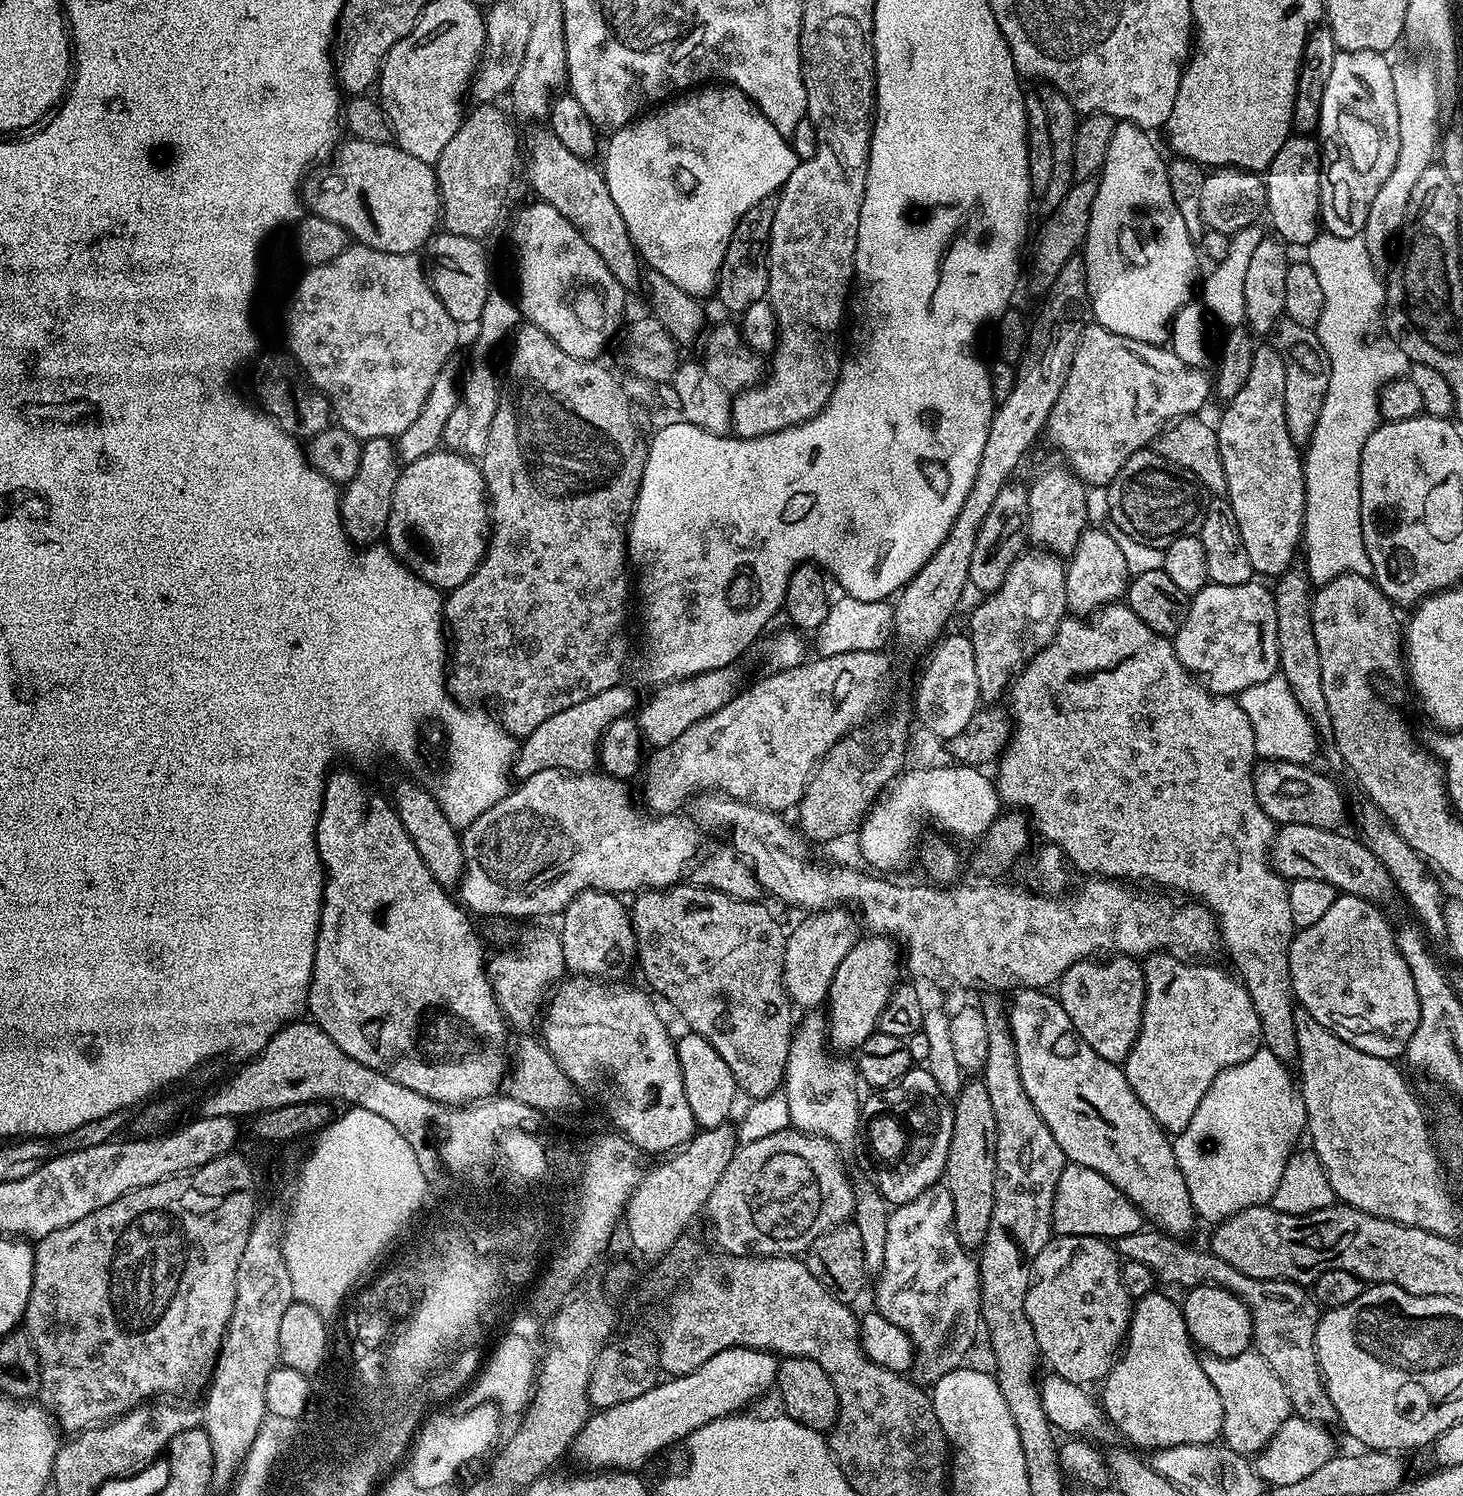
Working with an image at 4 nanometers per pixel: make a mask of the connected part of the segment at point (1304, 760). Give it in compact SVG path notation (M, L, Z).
M1281 674L1271 676L1258 686L1250 686L1239 693L1240 709L1254 726L1256 755L1268 762L1289 760L1292 764L1308 764L1318 756L1316 728L1294 698L1293 691Z

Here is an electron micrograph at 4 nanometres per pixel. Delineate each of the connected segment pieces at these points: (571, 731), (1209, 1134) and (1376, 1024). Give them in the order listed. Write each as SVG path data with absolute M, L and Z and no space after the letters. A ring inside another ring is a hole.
M621 682L610 686L610 690L602 690L602 694L594 694L594 698L585 698L583 702L574 702L574 706L566 706L558 714L553 714L551 718L546 718L538 730L534 730L528 736L523 737L519 745L514 761L514 772L521 781L529 780L538 770L554 770L559 768L560 771L569 774L579 774L582 772L593 771L597 767L598 757L600 755L600 740L608 726L615 719L631 717L637 711L638 700L636 704L636 692L632 688L627 688L627 683Z
M1261 1046L1246 1062L1230 1066L1214 1078L1206 1098L1194 1110L1190 1126L1175 1137L1176 1161L1186 1178L1192 1205L1201 1221L1219 1222L1227 1216L1238 1214L1259 1204L1268 1204L1278 1190L1287 1160L1294 1153L1300 1135L1305 1135L1308 1115L1300 1096L1297 1081L1290 1073L1289 1065L1283 1064L1269 1048Z
M1337 895L1334 906L1326 910L1326 915L1318 918L1314 926L1299 929L1292 938L1288 951L1288 965L1292 979L1292 995L1299 1007L1326 1026L1342 1042L1374 1054L1374 1058L1399 1061L1405 1055L1414 1030L1418 1030L1420 1007L1418 990L1414 990L1414 978L1410 976L1410 966L1396 945L1393 925L1388 925L1381 909L1370 900L1357 896Z

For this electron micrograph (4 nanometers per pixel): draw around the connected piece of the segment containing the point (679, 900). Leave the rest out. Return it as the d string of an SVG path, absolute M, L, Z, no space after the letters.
M681 882L663 890L644 890L633 900L636 901L631 901L630 911L632 913L632 928L636 932L636 955L638 965L640 964L645 978L648 979L649 985L647 984L647 987L653 993L661 992L684 1015L685 1022L689 1024L687 1027L691 1031L697 1032L699 1036L706 1037L710 1046L714 1046L714 1050L718 1050L718 1054L722 1054L722 1062L726 1062L726 1066L730 1066L730 1074L734 1074L734 1082L743 1095L745 1092L748 1098L761 1100L770 1094L781 1091L794 1033L794 1020L792 1024L794 1005L784 985L784 951L788 941L786 928L783 928L776 921L775 914L764 905L764 902L730 898L726 894L715 892L712 888L700 888L691 882Z

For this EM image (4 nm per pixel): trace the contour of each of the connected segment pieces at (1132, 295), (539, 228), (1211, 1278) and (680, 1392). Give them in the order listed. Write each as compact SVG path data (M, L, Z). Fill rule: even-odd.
M1117 123L1106 162L1098 173L1098 194L1090 210L1090 226L1084 239L1082 255L1086 266L1086 282L1092 310L1091 319L1122 338L1163 345L1170 336L1170 325L1183 304L1193 299L1192 287L1197 287L1196 254L1192 232L1176 205L1168 168L1151 140L1149 133L1136 124Z
M535 203L517 214L512 228L512 244L520 255L520 315L562 346L566 354L579 360L596 360L625 323L626 293L618 278L598 258L598 250L582 238L569 220L562 218L554 206Z
M1141 1230L1120 1237L1114 1244L1117 1253L1124 1260L1142 1262L1142 1266L1150 1269L1161 1285L1173 1284L1176 1288L1191 1290L1201 1284L1213 1284L1215 1288L1234 1293L1248 1308L1252 1319L1255 1351L1266 1358L1266 1362L1270 1362L1270 1370L1274 1370L1282 1386L1286 1386L1293 1413L1315 1424L1335 1425L1338 1417L1334 1402L1330 1402L1330 1394L1324 1385L1324 1375L1320 1372L1316 1357L1316 1327L1322 1315L1317 1301L1309 1293L1308 1297L1304 1293L1307 1291L1294 1282L1252 1278L1250 1274L1230 1266L1230 1262L1222 1262L1222 1258L1215 1256L1211 1250L1204 1249L1203 1252L1200 1248L1183 1244L1183 1239L1170 1236L1167 1232L1151 1231Z
M727 1348L714 1358L706 1358L698 1370L687 1372L681 1376L661 1379L646 1394L638 1398L630 1398L630 1402L618 1402L618 1406L601 1408L589 1415L588 1421L577 1434L570 1449L571 1455L576 1455L580 1464L585 1464L588 1470L619 1470L622 1472L639 1473L640 1467L647 1460L652 1460L663 1448L671 1444L687 1441L694 1430L706 1426L723 1416L739 1413L751 1400L762 1395L767 1388L771 1389L776 1383L778 1360L771 1351L762 1348Z

